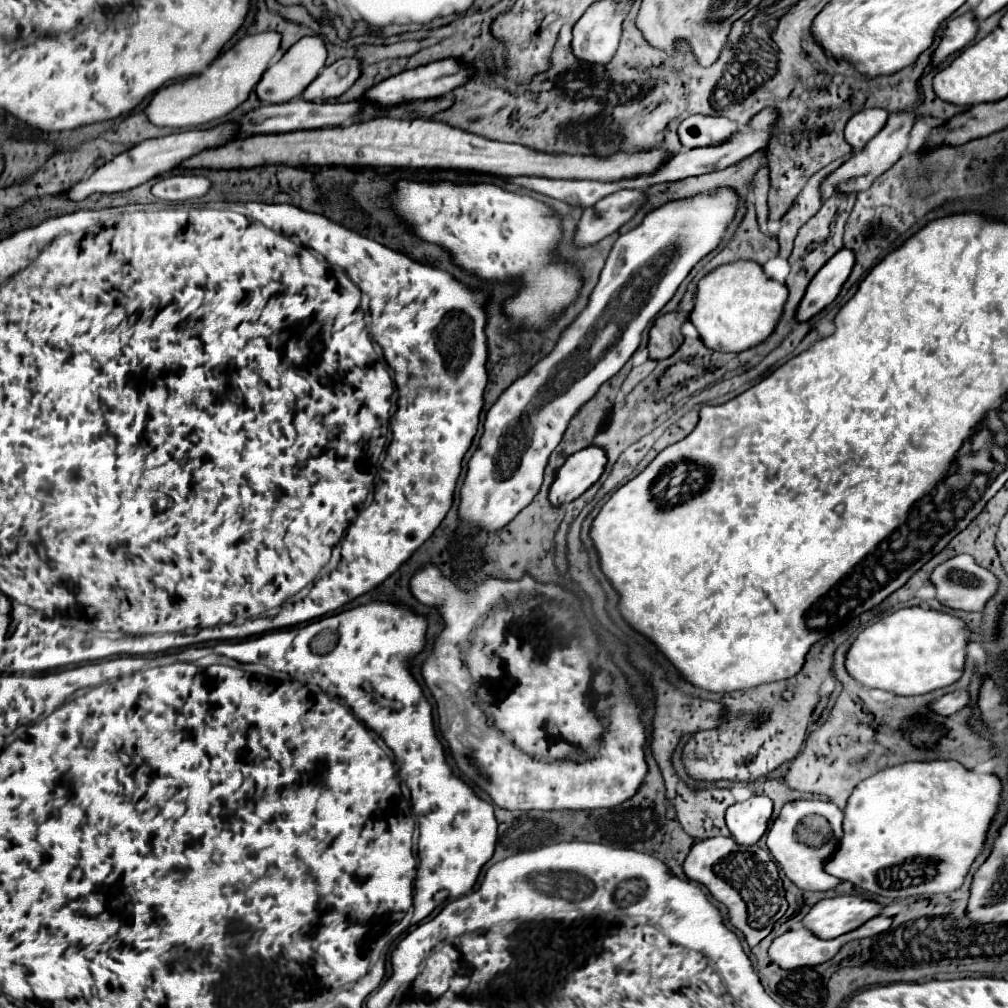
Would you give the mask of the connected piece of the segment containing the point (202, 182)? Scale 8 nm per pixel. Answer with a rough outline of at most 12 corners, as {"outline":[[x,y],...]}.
{"outline":[[197,175],[161,177],[153,195],[165,201],[203,197],[211,183]]}

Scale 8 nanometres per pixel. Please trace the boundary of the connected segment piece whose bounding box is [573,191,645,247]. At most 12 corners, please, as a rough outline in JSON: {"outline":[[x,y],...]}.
{"outline":[[619,191],[583,211],[573,245],[615,233],[643,205],[643,191]]}

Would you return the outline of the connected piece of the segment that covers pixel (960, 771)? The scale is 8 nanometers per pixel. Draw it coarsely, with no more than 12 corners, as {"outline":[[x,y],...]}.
{"outline":[[911,761],[863,779],[823,869],[887,899],[955,891],[999,777]]}

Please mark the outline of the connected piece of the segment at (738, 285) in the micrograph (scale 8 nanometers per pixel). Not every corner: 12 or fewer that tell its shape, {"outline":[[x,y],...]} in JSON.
{"outline":[[755,261],[697,283],[689,321],[713,351],[771,335],[787,287]]}

